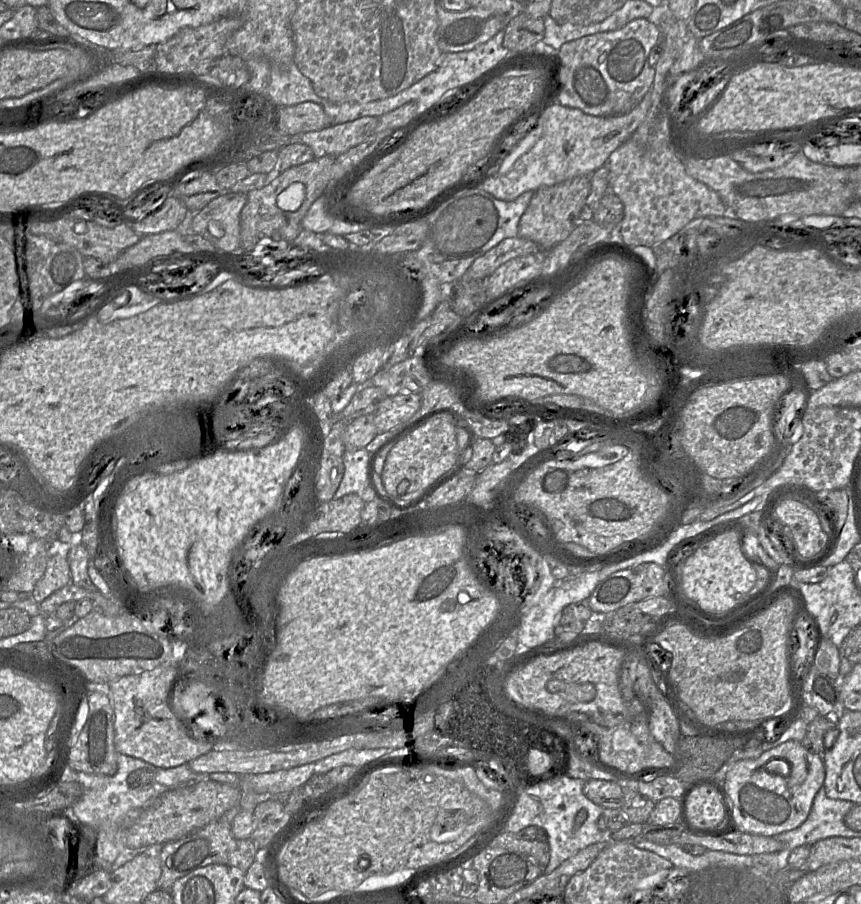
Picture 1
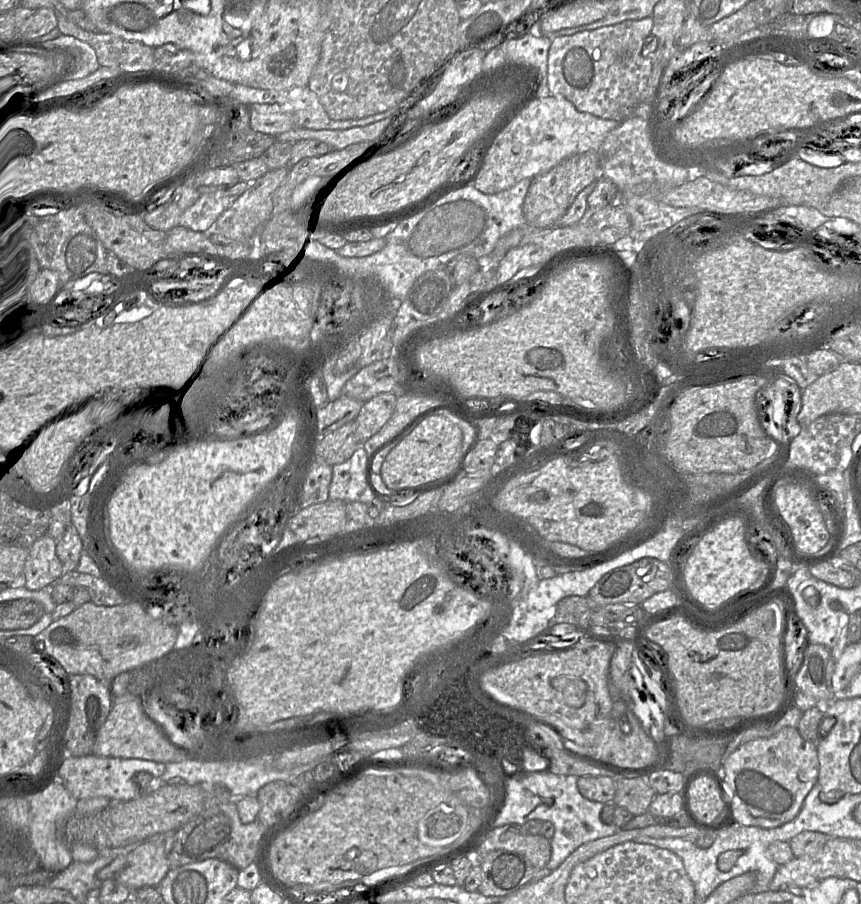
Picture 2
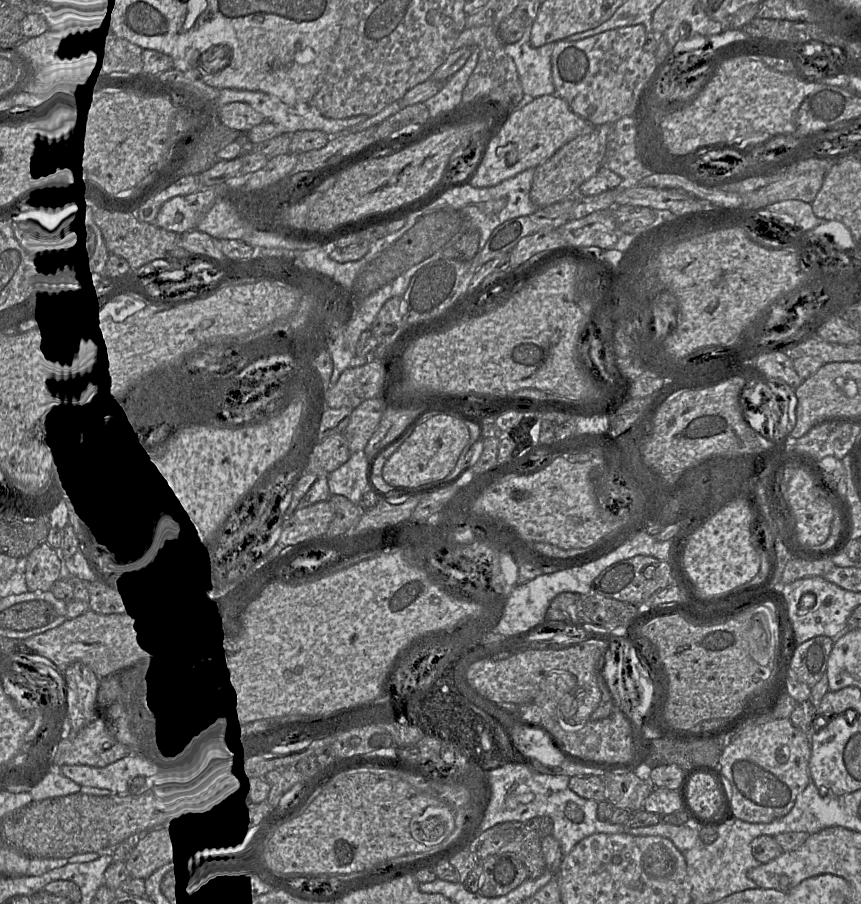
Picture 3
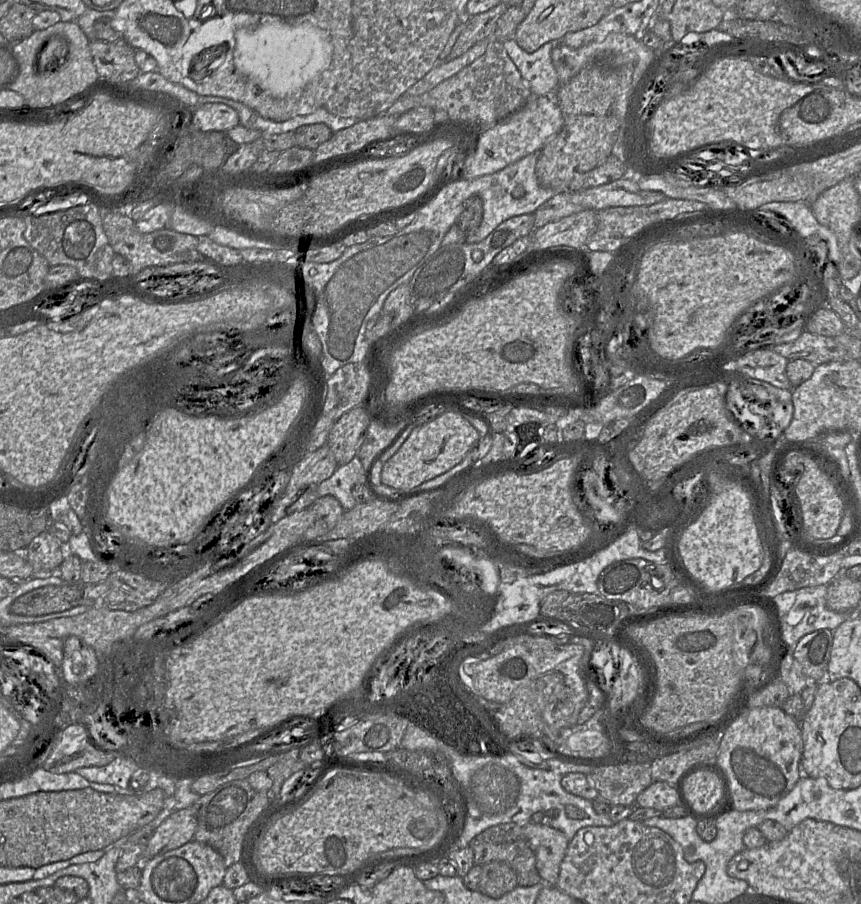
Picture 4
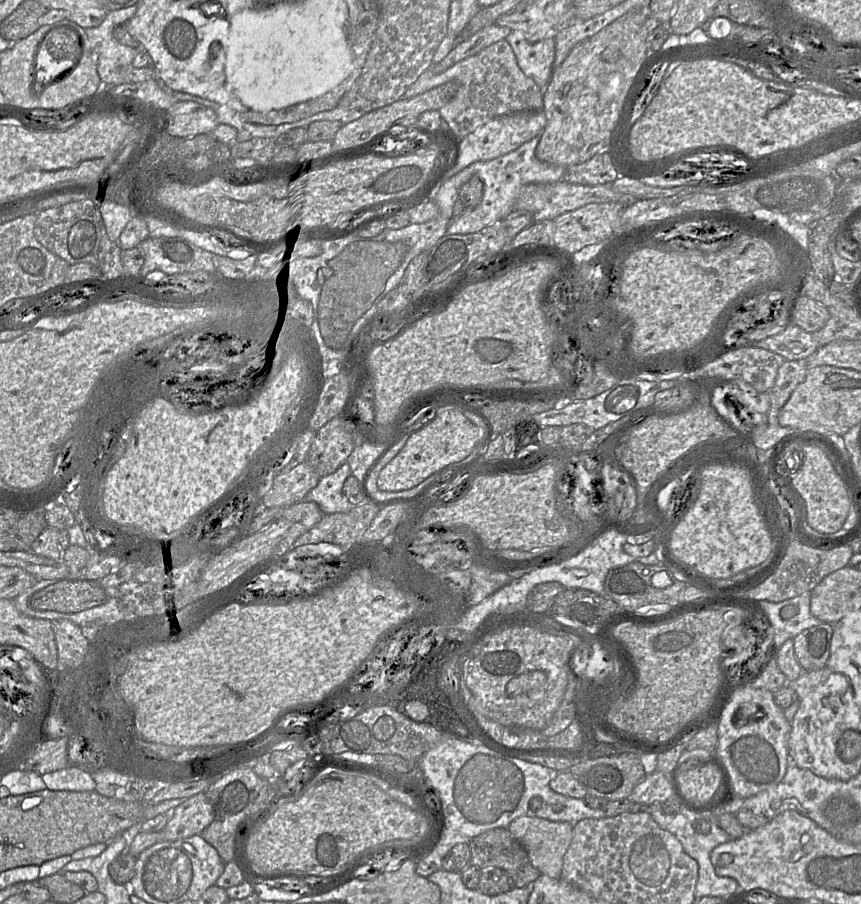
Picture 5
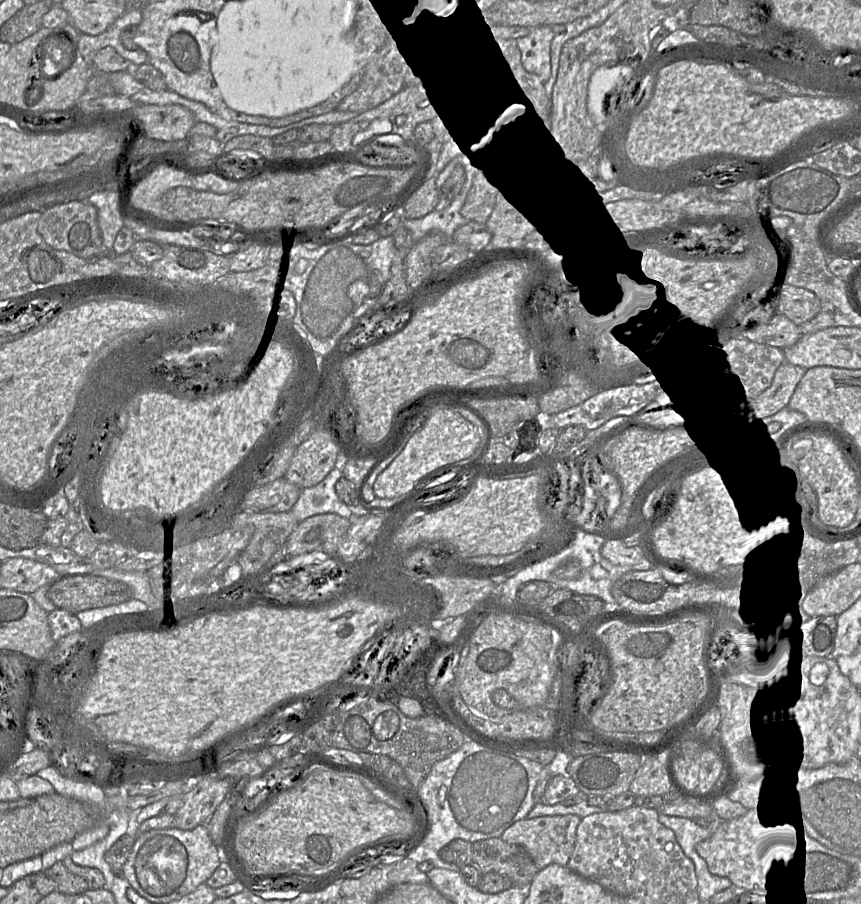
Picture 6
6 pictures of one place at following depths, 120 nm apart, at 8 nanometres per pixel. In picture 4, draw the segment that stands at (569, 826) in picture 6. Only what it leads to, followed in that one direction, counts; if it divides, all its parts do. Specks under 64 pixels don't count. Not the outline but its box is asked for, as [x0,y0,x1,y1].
[522,821,569,885]

